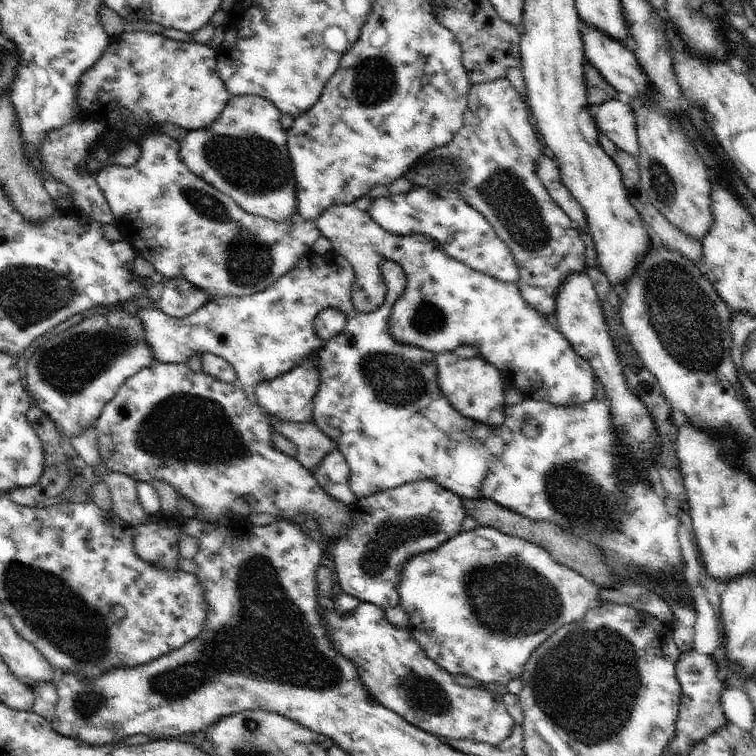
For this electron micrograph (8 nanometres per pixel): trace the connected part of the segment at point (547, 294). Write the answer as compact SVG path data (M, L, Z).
M499 78L488 84L474 84L470 87L468 106L463 118L464 124L454 135L451 143L430 150L423 156L424 160L420 157L417 162L424 164L428 158L436 161L444 160L450 162L450 168L456 168L458 174L462 174L463 183L460 184L460 190L454 197L462 198L488 219L494 232L514 255L520 275L516 286L522 292L524 302L544 318L553 320L556 314L558 290L562 290L562 284L570 274L585 273L586 256L584 256L584 242L580 240L576 224L554 204L554 200L542 186L540 178L536 176L536 162L542 156L542 146L532 130L526 101L507 78Z

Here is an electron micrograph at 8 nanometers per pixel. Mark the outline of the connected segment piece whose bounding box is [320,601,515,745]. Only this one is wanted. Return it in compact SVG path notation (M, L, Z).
M362 601L348 614L338 614L336 609L320 608L320 612L332 646L354 662L368 692L410 724L441 738L491 745L502 744L515 728L500 694L486 687L469 688L458 684L455 675L426 656L408 628L395 628L390 624L380 606Z

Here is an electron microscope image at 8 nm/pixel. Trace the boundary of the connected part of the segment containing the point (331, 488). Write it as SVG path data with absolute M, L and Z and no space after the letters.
M337 448L329 452L311 473L326 494L334 500L343 502L345 505L356 502L356 495L350 490L349 464Z

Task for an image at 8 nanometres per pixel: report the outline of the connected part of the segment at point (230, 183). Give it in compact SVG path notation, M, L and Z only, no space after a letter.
M232 94L226 108L212 126L189 131L184 138L178 140L182 162L192 174L198 175L198 178L205 180L216 190L227 194L244 212L276 222L296 221L296 181L287 146L287 131L282 129L280 118L282 113L267 98Z

